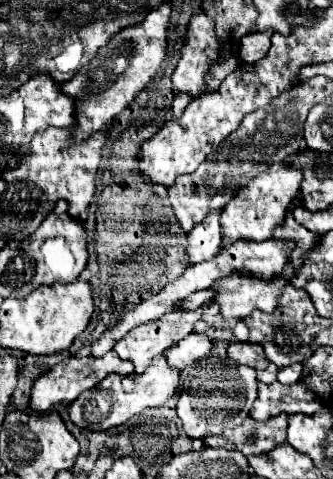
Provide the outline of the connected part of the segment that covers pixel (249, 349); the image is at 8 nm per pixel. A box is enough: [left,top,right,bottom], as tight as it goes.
[228,342,274,382]

